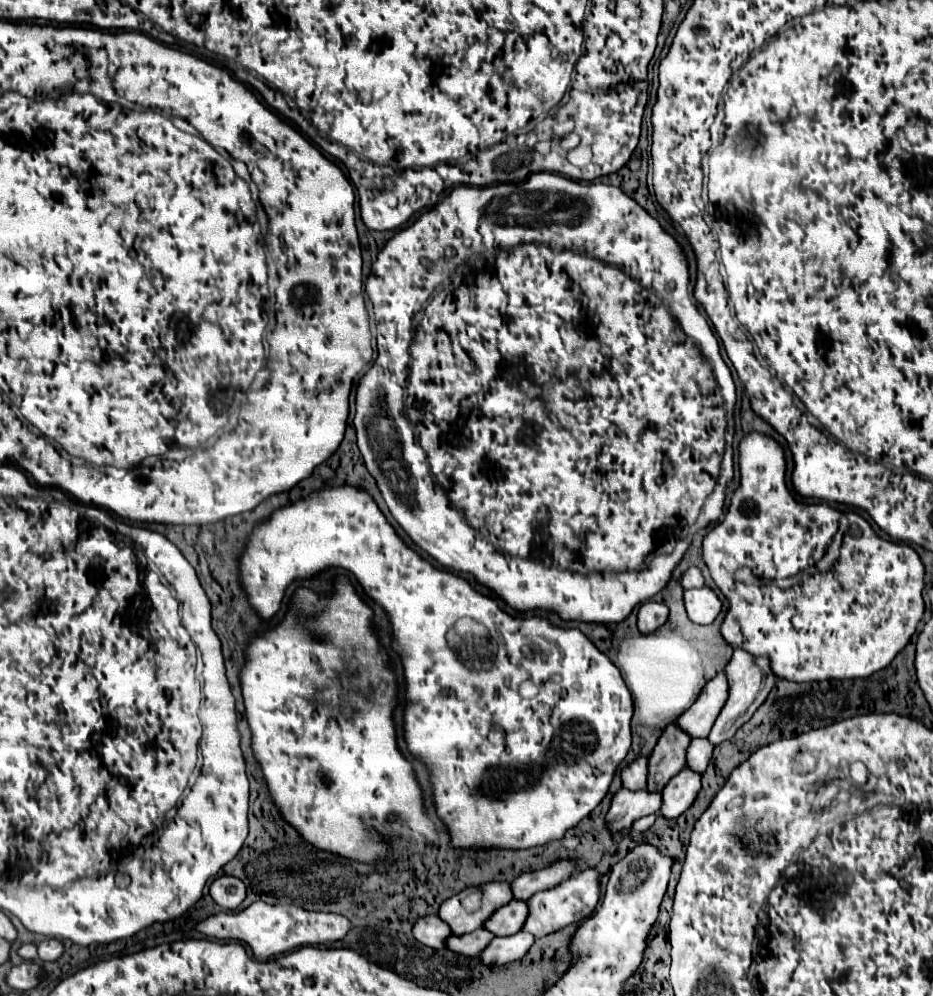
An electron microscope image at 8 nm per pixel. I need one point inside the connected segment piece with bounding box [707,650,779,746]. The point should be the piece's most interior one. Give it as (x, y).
(750, 679)

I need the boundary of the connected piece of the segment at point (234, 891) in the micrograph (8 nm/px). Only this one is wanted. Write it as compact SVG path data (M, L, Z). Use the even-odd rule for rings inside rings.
M219 876L211 882L211 898L225 910L235 910L245 900L245 884L235 876Z

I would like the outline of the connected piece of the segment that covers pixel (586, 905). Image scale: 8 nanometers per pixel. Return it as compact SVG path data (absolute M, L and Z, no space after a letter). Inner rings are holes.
M597 870L579 872L579 874L571 876L569 880L549 888L549 890L533 894L533 898L527 900L529 918L525 920L523 930L533 934L535 938L557 932L559 928L565 928L565 926L569 926L573 922L581 922L583 918L587 918L595 910L597 900L599 900L599 872Z

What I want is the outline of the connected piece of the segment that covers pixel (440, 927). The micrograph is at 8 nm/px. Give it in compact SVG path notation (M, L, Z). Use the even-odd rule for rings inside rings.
M423 916L413 924L413 936L429 948L445 948L445 940L451 936L451 930L437 916Z

